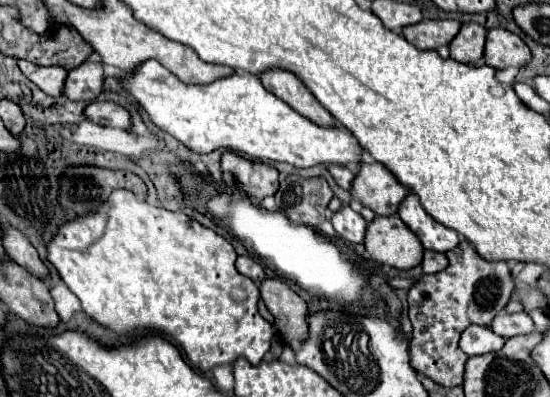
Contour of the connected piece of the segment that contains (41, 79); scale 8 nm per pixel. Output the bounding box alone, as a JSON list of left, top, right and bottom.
[17,60,67,96]

